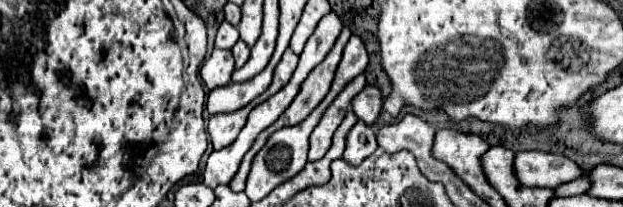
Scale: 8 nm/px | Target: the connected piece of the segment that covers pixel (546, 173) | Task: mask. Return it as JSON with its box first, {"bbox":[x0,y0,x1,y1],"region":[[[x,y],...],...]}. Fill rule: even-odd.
{"bbox":[513,152,583,188],"region":[[[517,152],[513,164],[517,180],[529,188],[555,188],[583,176],[573,160],[551,152]]]}

